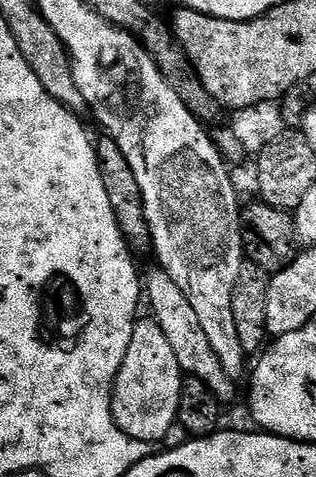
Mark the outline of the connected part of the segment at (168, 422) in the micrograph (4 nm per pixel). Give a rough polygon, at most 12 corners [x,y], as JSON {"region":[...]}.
{"region":[[135,322],[110,396],[120,432],[161,443],[184,375],[158,323]]}

